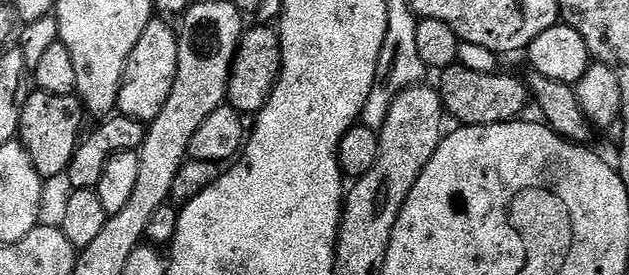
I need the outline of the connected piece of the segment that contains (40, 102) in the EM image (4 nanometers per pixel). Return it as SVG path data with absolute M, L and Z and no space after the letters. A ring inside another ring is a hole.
M36 89L34 93L28 93L23 100L17 138L27 150L39 177L50 180L58 174L63 176L68 173L75 151L81 143L79 133L83 130L85 107L74 93L55 95L41 89Z

